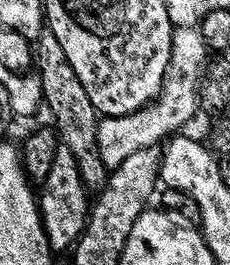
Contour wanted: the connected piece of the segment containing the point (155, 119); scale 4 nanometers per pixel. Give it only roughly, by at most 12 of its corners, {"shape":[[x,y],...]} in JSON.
{"shape":[[198,26],[171,32],[158,99],[106,120],[107,168],[182,132],[209,52]]}

